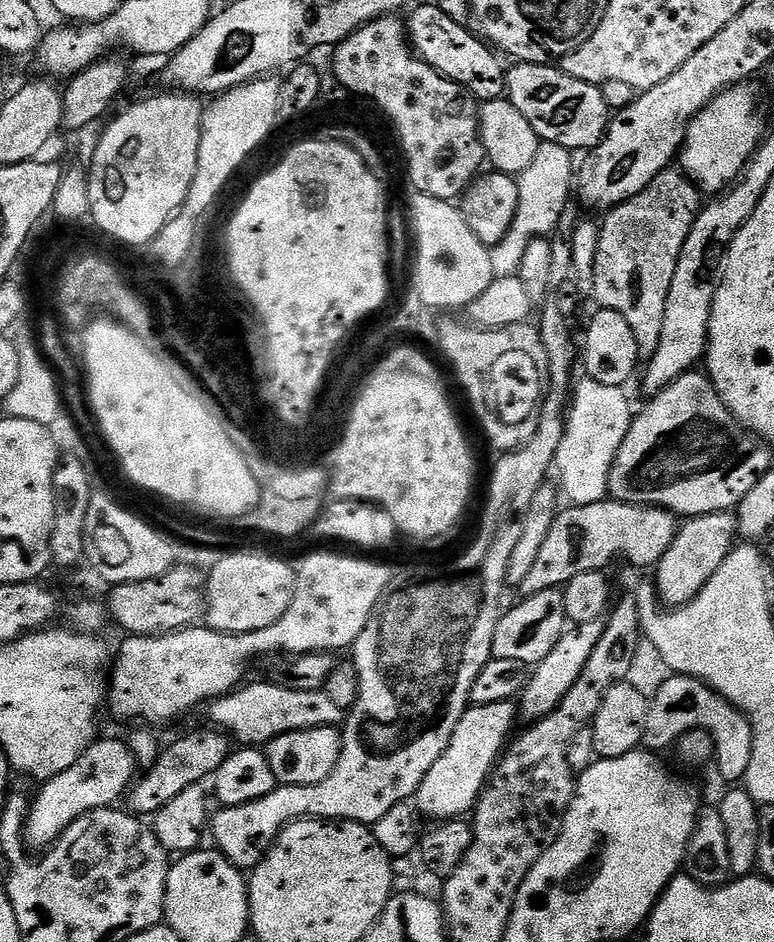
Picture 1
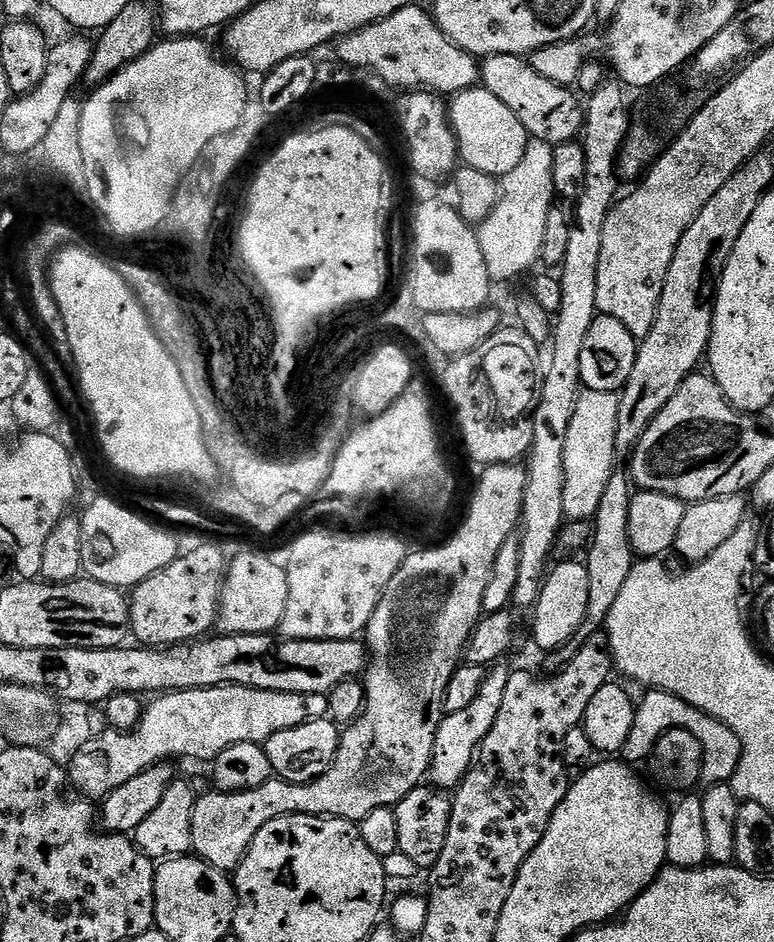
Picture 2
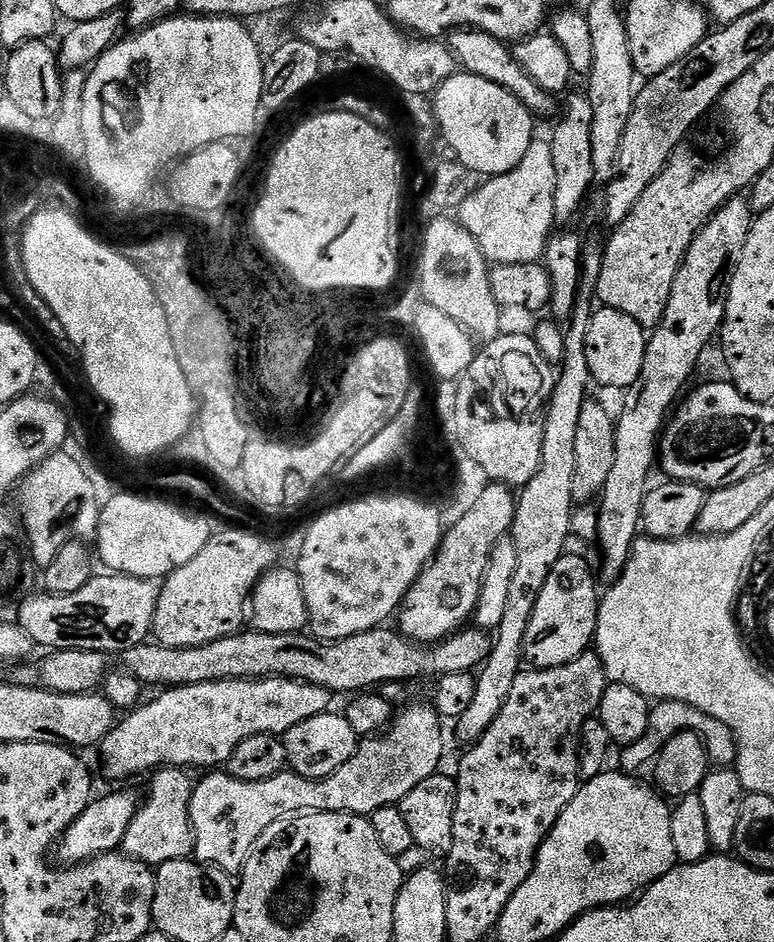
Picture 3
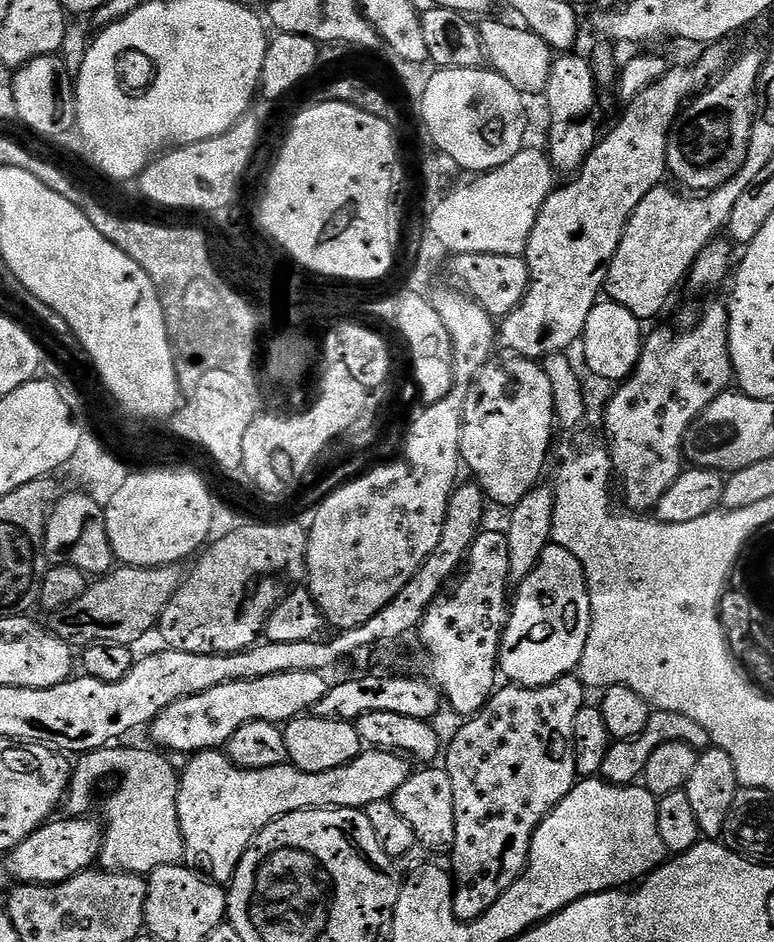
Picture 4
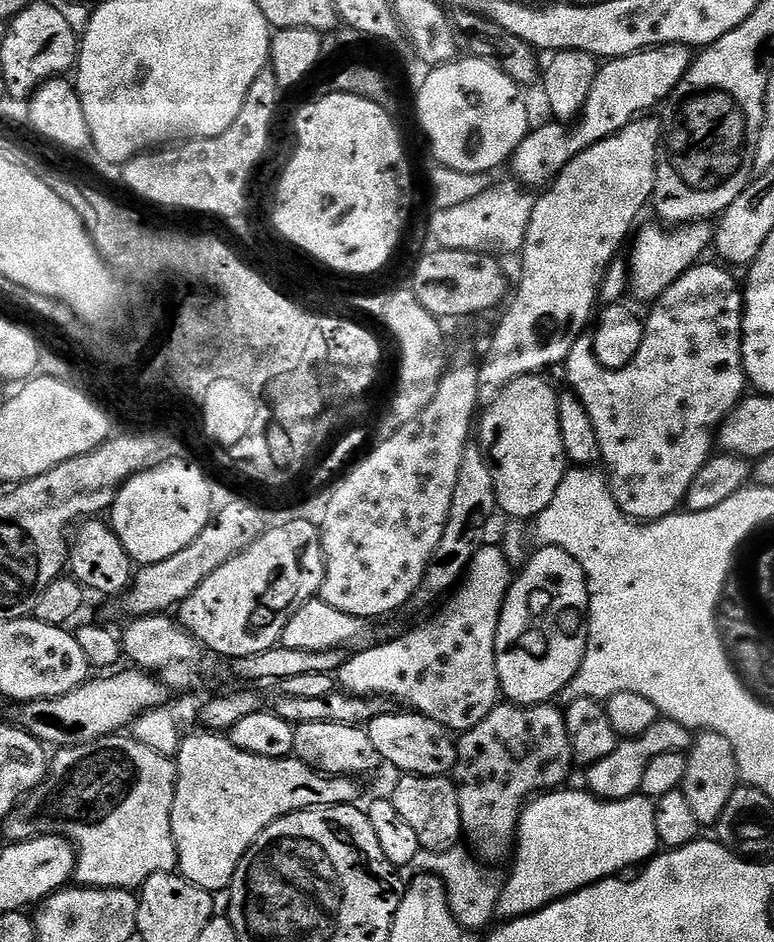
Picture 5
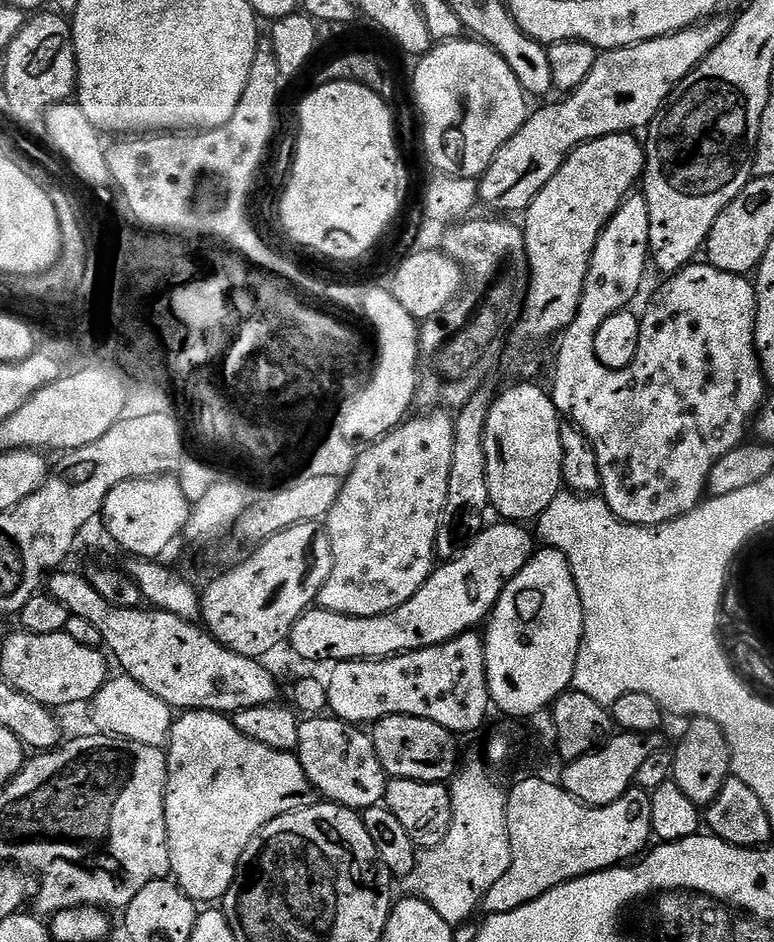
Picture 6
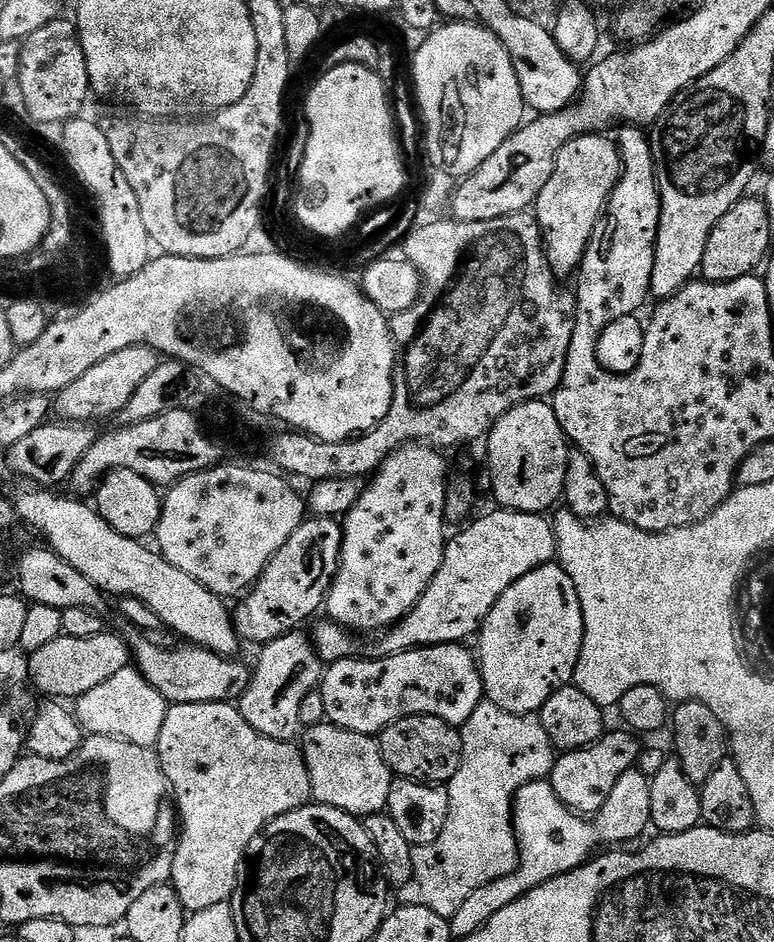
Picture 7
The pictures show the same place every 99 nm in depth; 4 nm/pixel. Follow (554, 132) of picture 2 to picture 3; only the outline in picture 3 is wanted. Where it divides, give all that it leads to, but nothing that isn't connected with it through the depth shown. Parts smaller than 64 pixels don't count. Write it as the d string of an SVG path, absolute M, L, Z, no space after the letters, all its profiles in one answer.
M457 28L447 33L446 43L453 56L455 56L457 65L463 71L469 72L472 76L478 78L486 78L490 82L502 86L507 92L514 94L514 98L522 101L529 112L537 117L548 116L555 108L557 111L557 97L553 93L539 88L528 77L526 72L522 70L520 63L516 61L513 49L505 41L494 38L477 28Z

